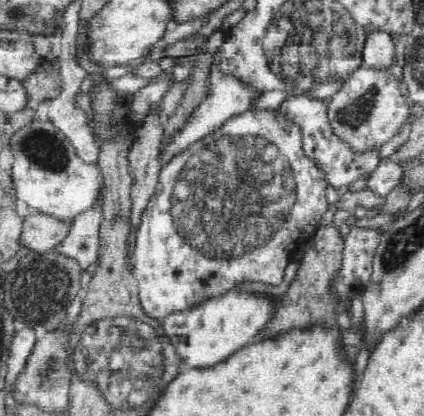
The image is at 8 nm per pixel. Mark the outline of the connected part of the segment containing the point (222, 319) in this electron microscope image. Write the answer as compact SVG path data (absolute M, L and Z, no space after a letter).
M233 288L225 293L209 296L183 311L170 313L161 319L161 324L163 324L165 335L169 336L169 342L173 343L177 354L181 355L184 366L204 368L221 363L236 351L258 340L258 336L262 334L265 327L275 319L277 305L281 301L283 301L283 295L277 295L271 291L237 291Z

